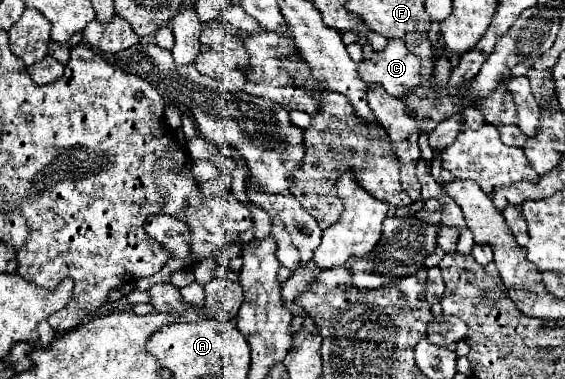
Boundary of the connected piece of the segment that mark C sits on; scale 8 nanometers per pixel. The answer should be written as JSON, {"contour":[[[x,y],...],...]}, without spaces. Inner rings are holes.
{"contour":[[[389,39],[385,49],[375,51],[371,59],[361,61],[359,77],[367,85],[383,85],[393,97],[403,97],[421,81],[421,63],[401,39]]]}

